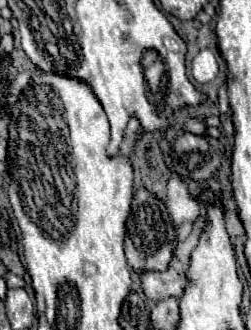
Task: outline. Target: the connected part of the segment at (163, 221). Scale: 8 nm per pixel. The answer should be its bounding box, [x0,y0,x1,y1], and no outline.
[125,187,175,273]

